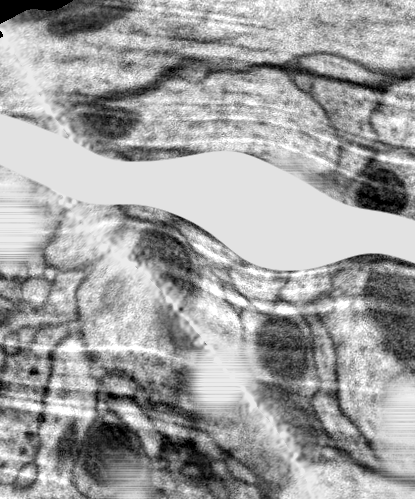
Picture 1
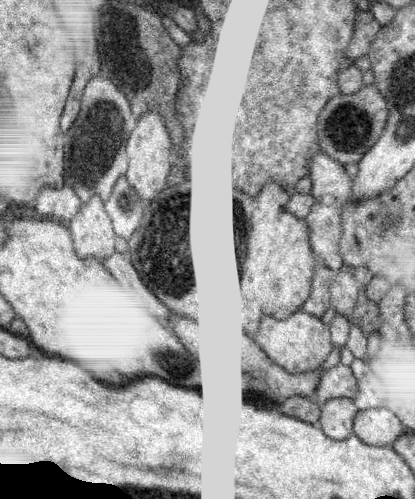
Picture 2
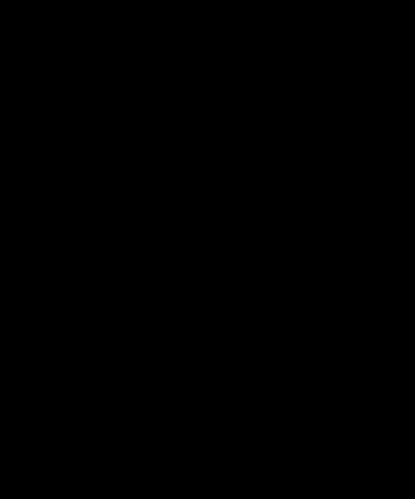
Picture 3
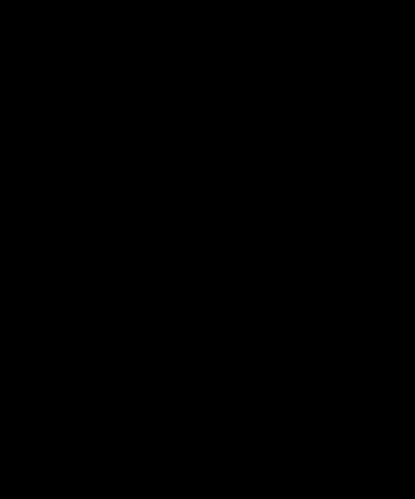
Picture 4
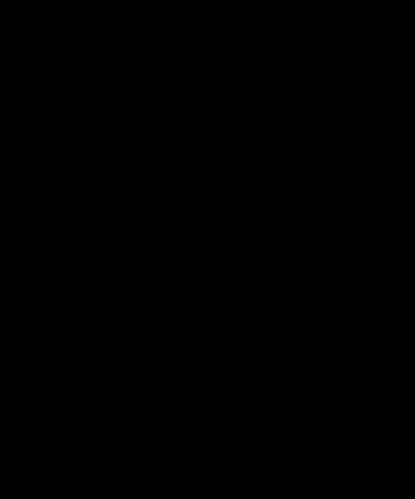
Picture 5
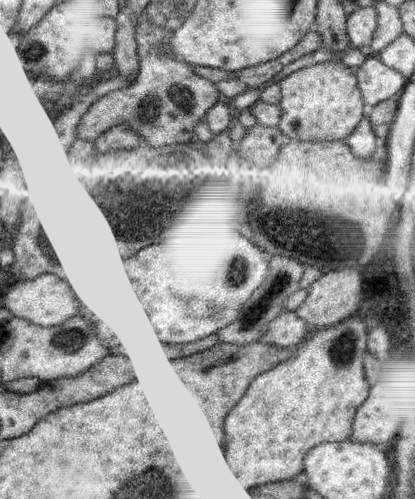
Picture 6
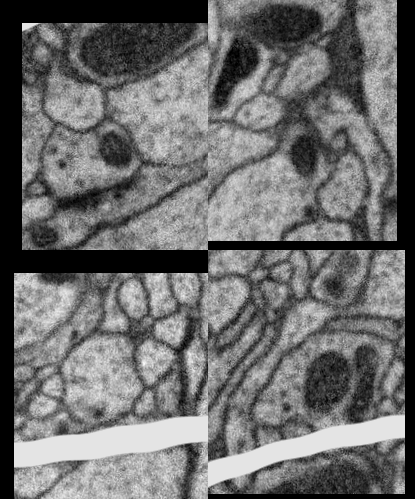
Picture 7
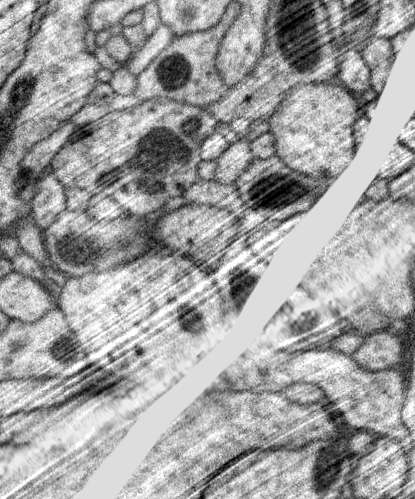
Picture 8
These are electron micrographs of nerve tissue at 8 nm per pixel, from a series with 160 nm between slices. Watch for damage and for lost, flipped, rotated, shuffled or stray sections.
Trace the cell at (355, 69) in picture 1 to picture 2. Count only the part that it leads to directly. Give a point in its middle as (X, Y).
(13, 347)

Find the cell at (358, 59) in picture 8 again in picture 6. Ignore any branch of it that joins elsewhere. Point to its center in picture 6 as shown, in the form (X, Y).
(362, 24)

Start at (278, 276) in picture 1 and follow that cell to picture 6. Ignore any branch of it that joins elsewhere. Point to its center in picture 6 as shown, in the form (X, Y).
(337, 296)

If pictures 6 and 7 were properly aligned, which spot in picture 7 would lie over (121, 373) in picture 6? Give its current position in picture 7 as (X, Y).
(170, 181)

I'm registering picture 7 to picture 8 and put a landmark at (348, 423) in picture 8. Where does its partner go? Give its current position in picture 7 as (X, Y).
(311, 139)

